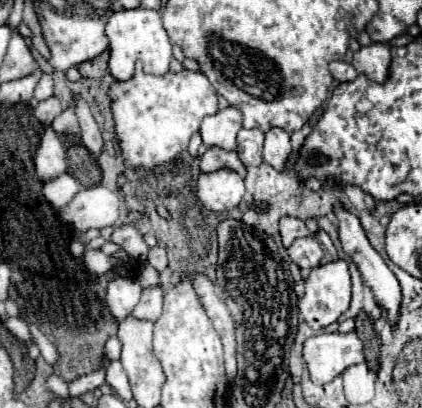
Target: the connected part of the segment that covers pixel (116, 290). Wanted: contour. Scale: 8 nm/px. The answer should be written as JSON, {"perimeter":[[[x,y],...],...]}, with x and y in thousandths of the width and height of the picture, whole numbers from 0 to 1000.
{"perimeter":[[[277,679],[258,694],[254,748],[277,787],[291,787],[291,777],[315,767],[320,748],[329,743],[334,713],[339,713],[339,703],[329,699],[329,689],[306,684],[306,679]]]}

